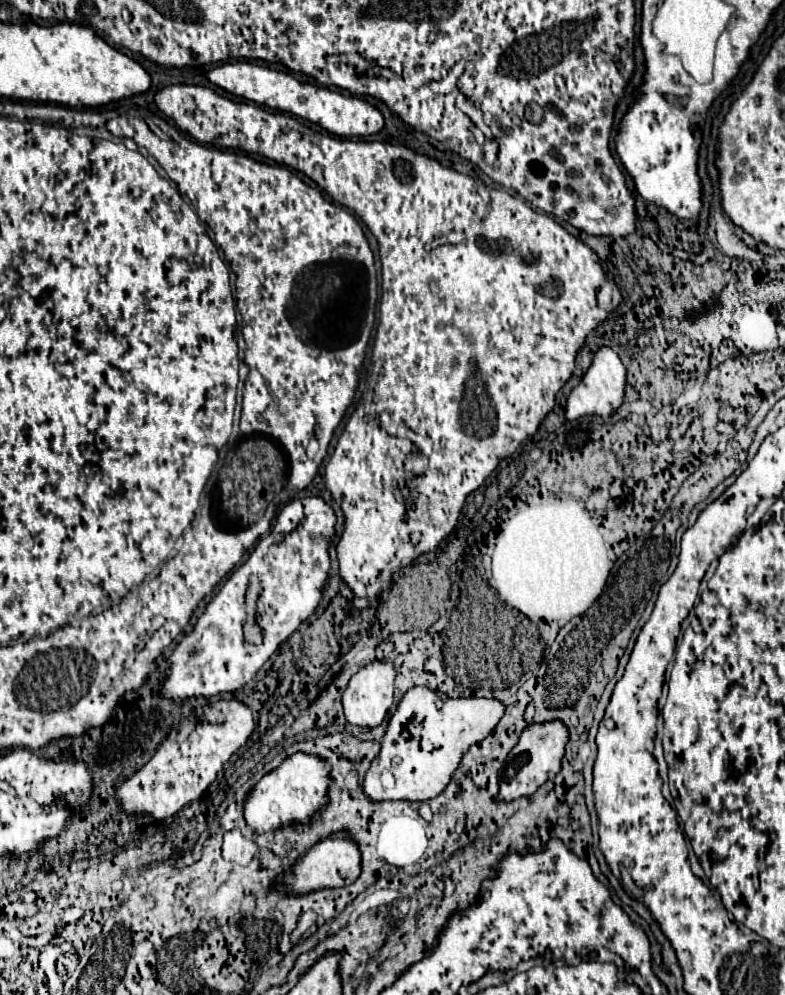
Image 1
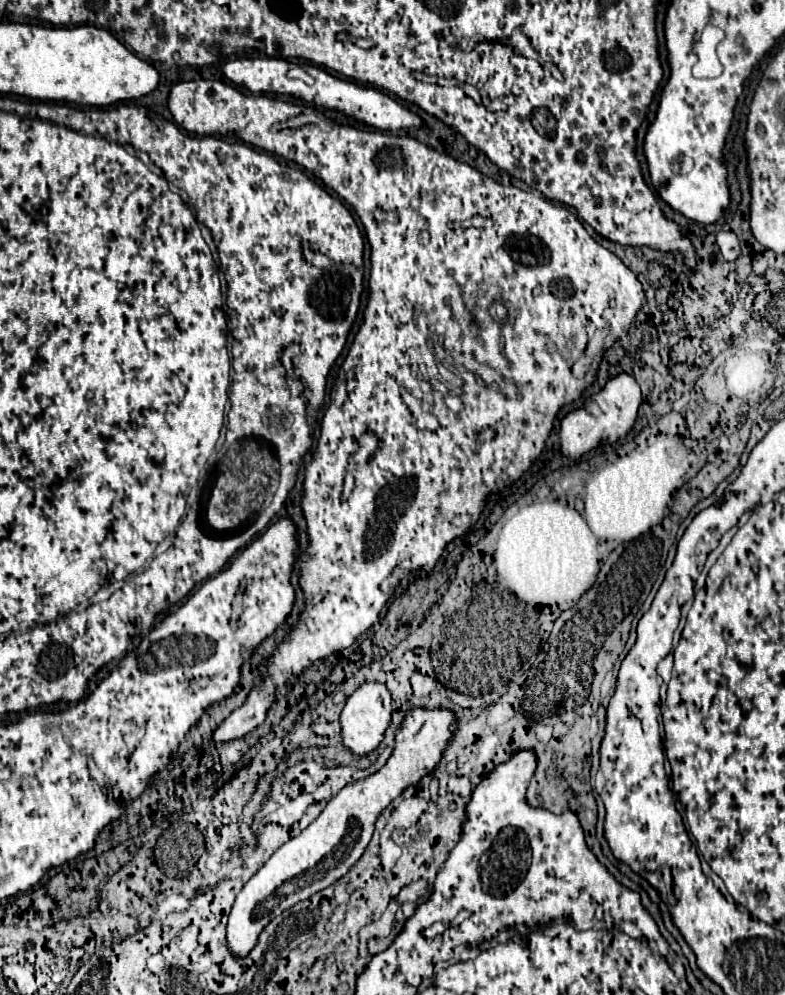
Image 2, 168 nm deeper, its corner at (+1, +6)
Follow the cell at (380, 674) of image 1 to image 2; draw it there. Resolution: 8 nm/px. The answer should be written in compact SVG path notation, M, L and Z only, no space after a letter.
M365 682L355 694L349 696L343 712L341 712L341 740L343 746L355 754L355 756L367 756L371 754L383 740L385 730L391 722L391 694L387 686L379 682Z

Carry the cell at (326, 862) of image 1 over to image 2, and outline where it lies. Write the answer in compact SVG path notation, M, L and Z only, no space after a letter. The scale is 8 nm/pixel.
M413 708L405 714L405 720L401 724L401 728L397 730L397 738L395 738L395 750L391 754L391 758L387 760L387 764L375 772L373 776L347 784L327 806L325 810L319 814L319 818L315 822L311 822L299 836L291 838L287 844L283 844L269 860L267 864L255 874L251 876L251 880L243 886L243 890L237 894L233 908L229 912L229 922L227 922L227 948L231 954L245 958L257 944L257 938L261 934L261 930L281 912L285 912L287 908L291 908L295 902L301 902L305 898L309 898L311 894L327 888L329 884L337 882L341 876L345 876L349 872L349 868L361 858L363 850L367 848L371 834L375 830L375 820L379 818L379 814L387 808L387 804L391 800L395 800L405 788L417 784L425 774L433 774L449 738L451 738L451 730L449 726L455 724L455 716L451 710L427 710L427 708Z

